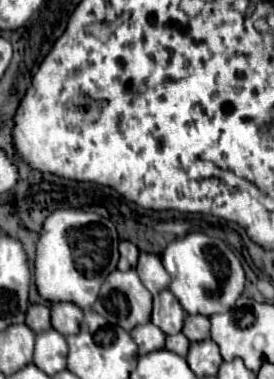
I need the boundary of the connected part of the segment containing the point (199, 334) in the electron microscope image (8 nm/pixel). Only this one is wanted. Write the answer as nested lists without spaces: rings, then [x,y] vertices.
[[[187,316],[185,318],[185,326],[183,326],[183,334],[191,340],[191,342],[199,342],[209,338],[209,318],[207,316]]]

